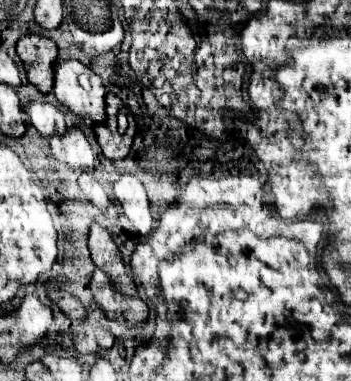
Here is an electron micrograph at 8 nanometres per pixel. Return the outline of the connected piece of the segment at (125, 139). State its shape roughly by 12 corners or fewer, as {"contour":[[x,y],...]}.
{"contour":[[107,94],[107,122],[93,128],[101,152],[109,160],[129,154],[135,130],[119,134],[117,112],[125,108],[115,94]]}

